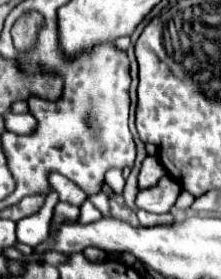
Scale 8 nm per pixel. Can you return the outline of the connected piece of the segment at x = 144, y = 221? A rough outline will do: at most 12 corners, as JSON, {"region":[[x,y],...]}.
{"region":[[136,211],[142,227],[172,225],[172,215],[152,215]]}

